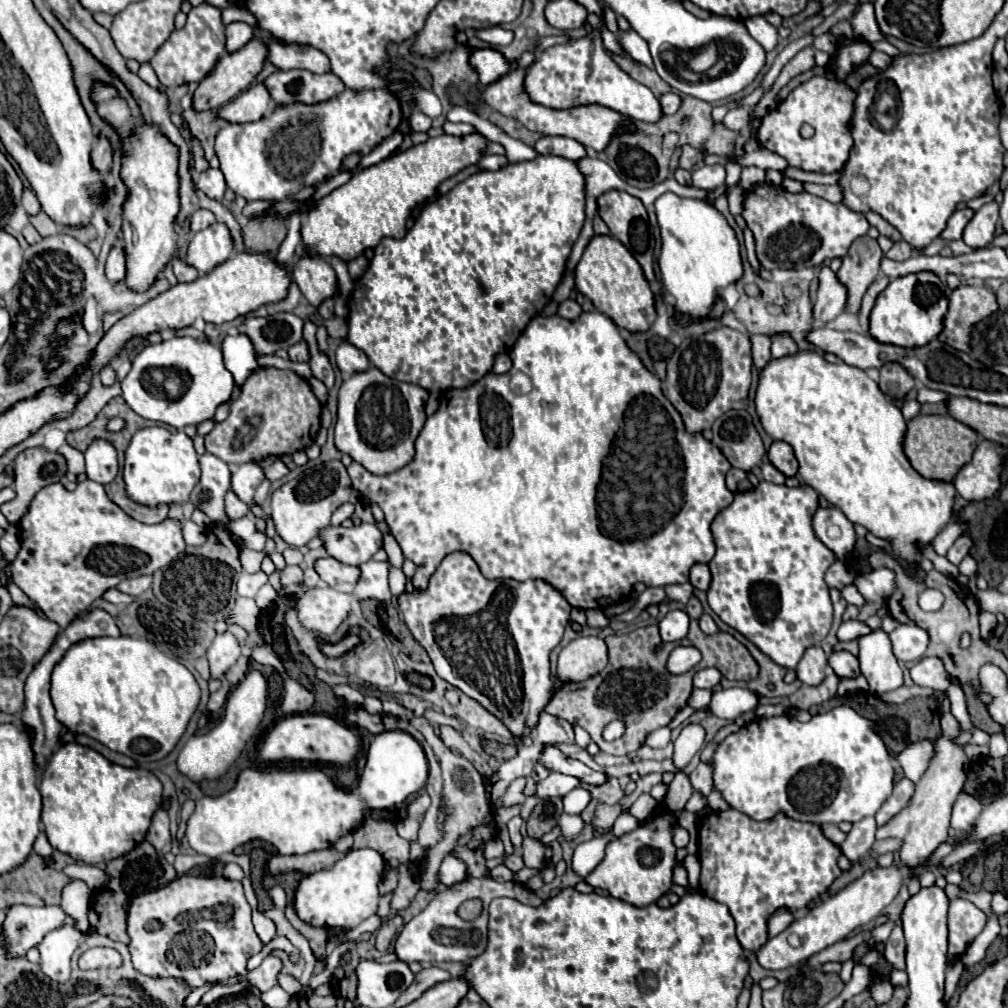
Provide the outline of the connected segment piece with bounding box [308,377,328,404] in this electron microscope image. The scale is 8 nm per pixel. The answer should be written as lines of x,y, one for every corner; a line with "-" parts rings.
311,377
309,380
309,385
312,388
314,394
316,394
316,398
324,404
326,400
328,400
328,388
324,386
324,382
322,380
318,380
318,378

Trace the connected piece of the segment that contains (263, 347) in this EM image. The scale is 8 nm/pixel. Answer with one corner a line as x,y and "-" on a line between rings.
278,312
266,318
246,318
240,332
248,334
258,354
274,354
302,340
302,320
292,312

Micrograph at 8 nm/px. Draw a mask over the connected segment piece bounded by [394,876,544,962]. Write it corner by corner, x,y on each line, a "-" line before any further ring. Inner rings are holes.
488,876
466,878
464,882
454,884
452,890
438,892
436,898
404,926
404,930
400,932
400,936
396,938
396,944
394,944
398,958
404,962
468,962
476,954
482,954
484,946
486,946
486,934
488,934
486,932
488,930
488,904
492,898
498,898
498,896
516,898
530,906
540,906
544,902
530,888
526,888
518,882
496,882
-
470,898
480,898
484,908
482,908
482,914
474,922
464,922
456,914
456,908
464,900
470,900

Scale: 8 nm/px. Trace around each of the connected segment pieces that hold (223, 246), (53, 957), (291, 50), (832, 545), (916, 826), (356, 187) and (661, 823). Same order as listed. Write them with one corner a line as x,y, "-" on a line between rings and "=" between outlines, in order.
214,222
212,226
208,226
208,230
200,230
194,234
188,246
186,264
194,266
200,274
208,274
216,266
226,262
232,252
234,248
228,228
220,222
=
72,922
48,932
38,946
42,956
40,966
44,966
44,974
56,982
66,982
70,978
70,956
82,942
84,934
=
272,42
268,44
270,56
268,60
278,66
280,70
292,70
292,68
304,68
314,74
326,74
330,72
330,60
326,54
316,50
314,46
302,46
302,44
286,44
286,42
=
826,506
816,510
814,532
838,556
838,560
844,560
856,542
856,532
852,522
836,506
=
952,714
942,716
942,734
940,738
934,740
936,744
936,758
932,760
930,768
922,776
922,780
916,784
916,792
912,796
912,802
896,814
890,822
878,828
876,836
878,838
900,838
904,842
902,846
902,856
904,860
912,862
914,868
926,868
930,864
930,856
936,852
936,848
948,840
948,828
950,828
950,812
952,806
962,792
962,786
966,782
966,772
968,772
968,758
964,754
962,746
956,746
950,738
958,736
958,722
952,718
=
480,132
466,136
442,134
354,174
348,184
336,188
308,212
308,220
302,226
302,246
310,254
334,254
348,262
366,248
374,248
386,236
402,238
412,208
434,196
442,180
476,164
486,152
486,144
488,138
=
656,810
642,826
634,832
620,836
606,844
606,856
602,862
586,876
586,882
594,888
604,888
610,896
624,900
632,906
644,908
654,904
672,886
672,872
676,866
676,846
672,844
672,814

